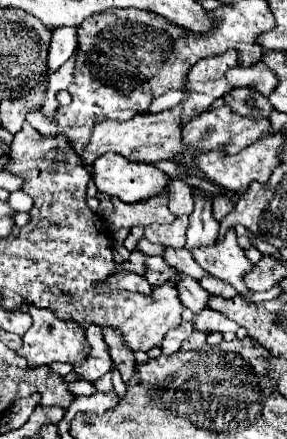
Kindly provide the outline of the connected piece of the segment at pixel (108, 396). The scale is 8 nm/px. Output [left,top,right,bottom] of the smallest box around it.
[68,391,118,415]

